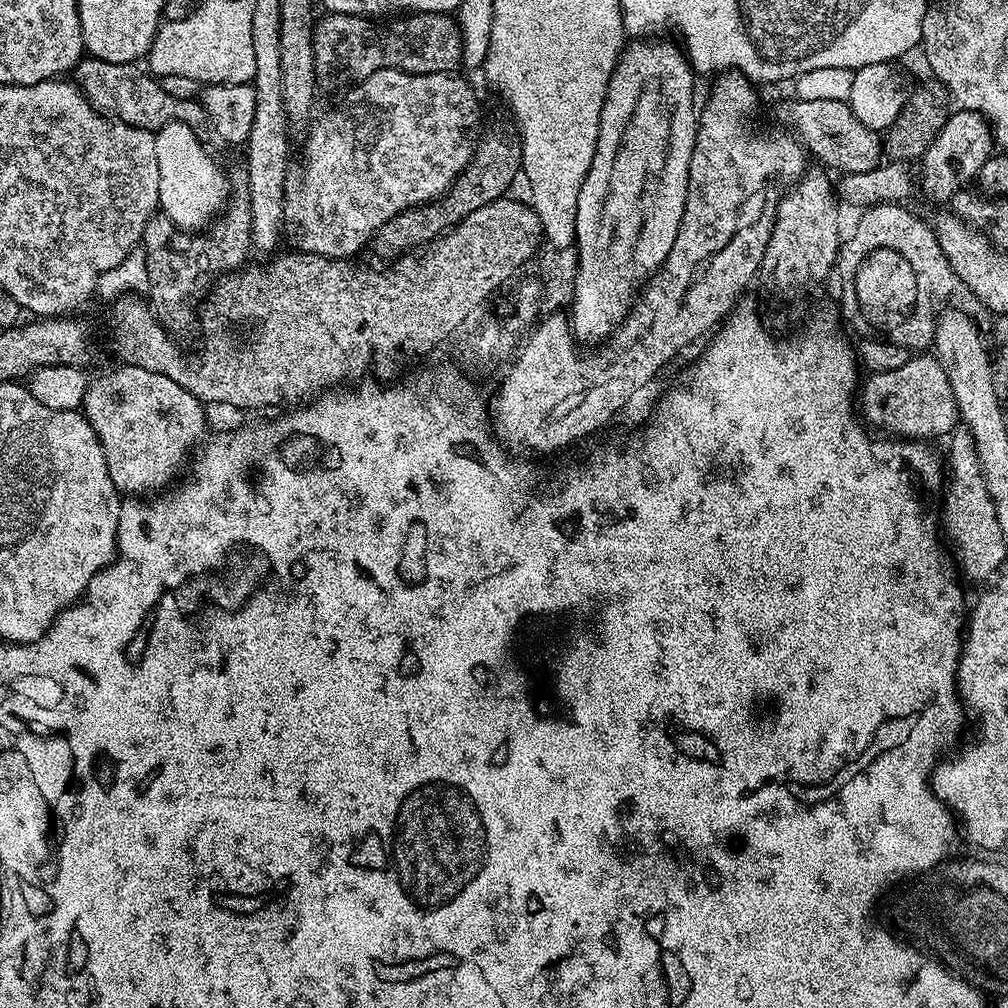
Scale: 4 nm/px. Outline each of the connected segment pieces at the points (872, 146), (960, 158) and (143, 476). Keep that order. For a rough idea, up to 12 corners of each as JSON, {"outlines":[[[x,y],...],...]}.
{"outlines":[[[790,99],[784,116],[828,170],[874,170],[882,136],[845,101]],[[956,110],[919,157],[920,188],[948,200],[994,152],[979,112]],[[145,368],[89,383],[82,414],[117,492],[167,489],[200,399]]]}

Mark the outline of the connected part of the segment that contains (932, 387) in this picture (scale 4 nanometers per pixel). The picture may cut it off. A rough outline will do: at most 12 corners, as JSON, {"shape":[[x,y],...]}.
{"shape":[[935,355],[873,372],[858,396],[896,438],[947,437],[955,398]]}

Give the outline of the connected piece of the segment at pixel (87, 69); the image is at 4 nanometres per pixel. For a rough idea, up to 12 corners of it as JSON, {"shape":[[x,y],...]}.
{"shape":[[88,56],[74,83],[101,116],[135,128],[186,122],[217,143],[199,99],[168,96],[136,64]]}

